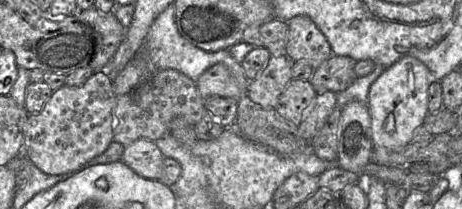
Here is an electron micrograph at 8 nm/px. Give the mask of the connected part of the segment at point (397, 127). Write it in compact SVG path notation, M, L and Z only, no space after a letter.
M412 56L401 58L382 72L368 91L373 147L400 149L412 142L414 130L424 124L429 114L428 89L434 81L428 67Z

